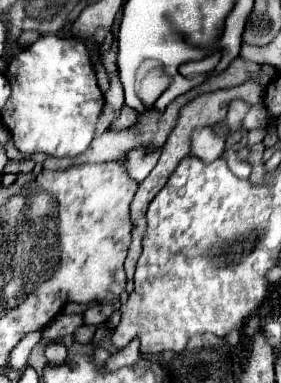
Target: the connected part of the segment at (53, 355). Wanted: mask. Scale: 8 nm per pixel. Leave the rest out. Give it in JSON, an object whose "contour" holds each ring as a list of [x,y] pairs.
{"contour":[[[50,344],[46,348],[46,360],[48,360],[48,366],[62,366],[62,362],[66,360],[68,352],[66,352],[66,346],[64,344]]]}

